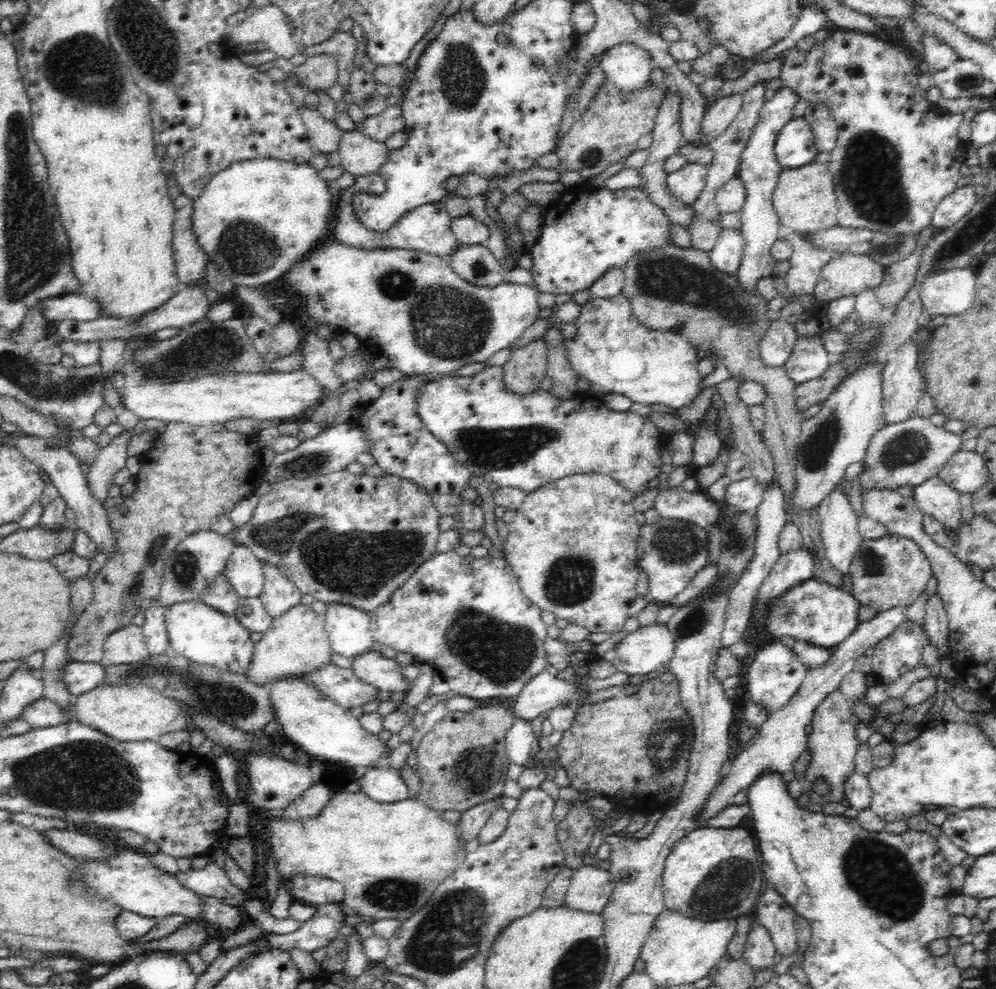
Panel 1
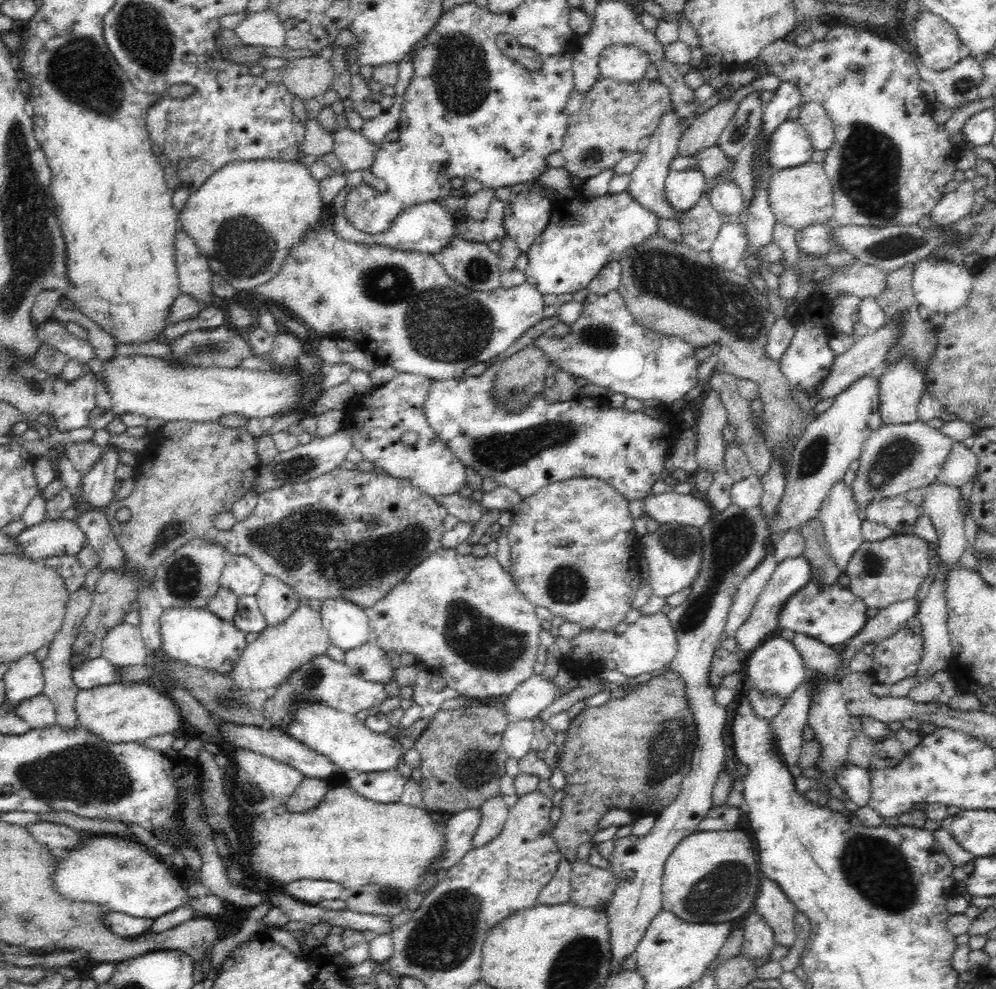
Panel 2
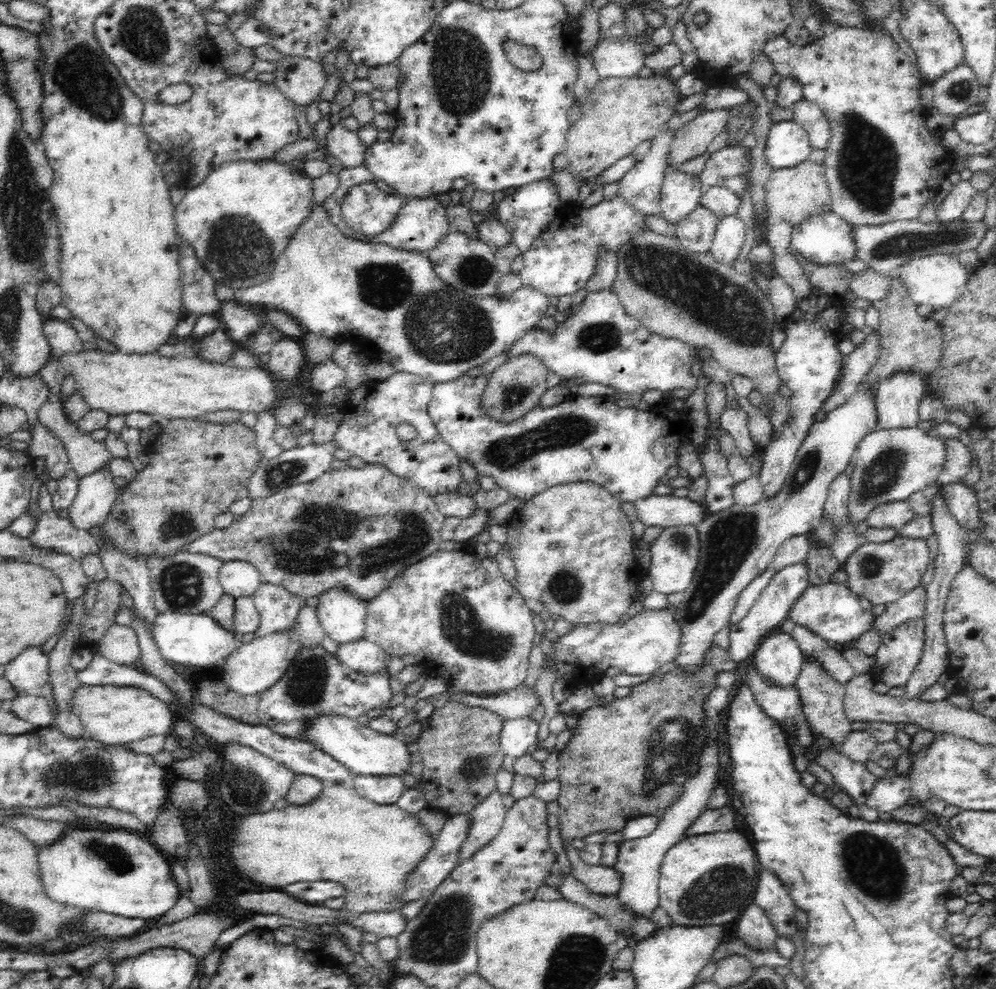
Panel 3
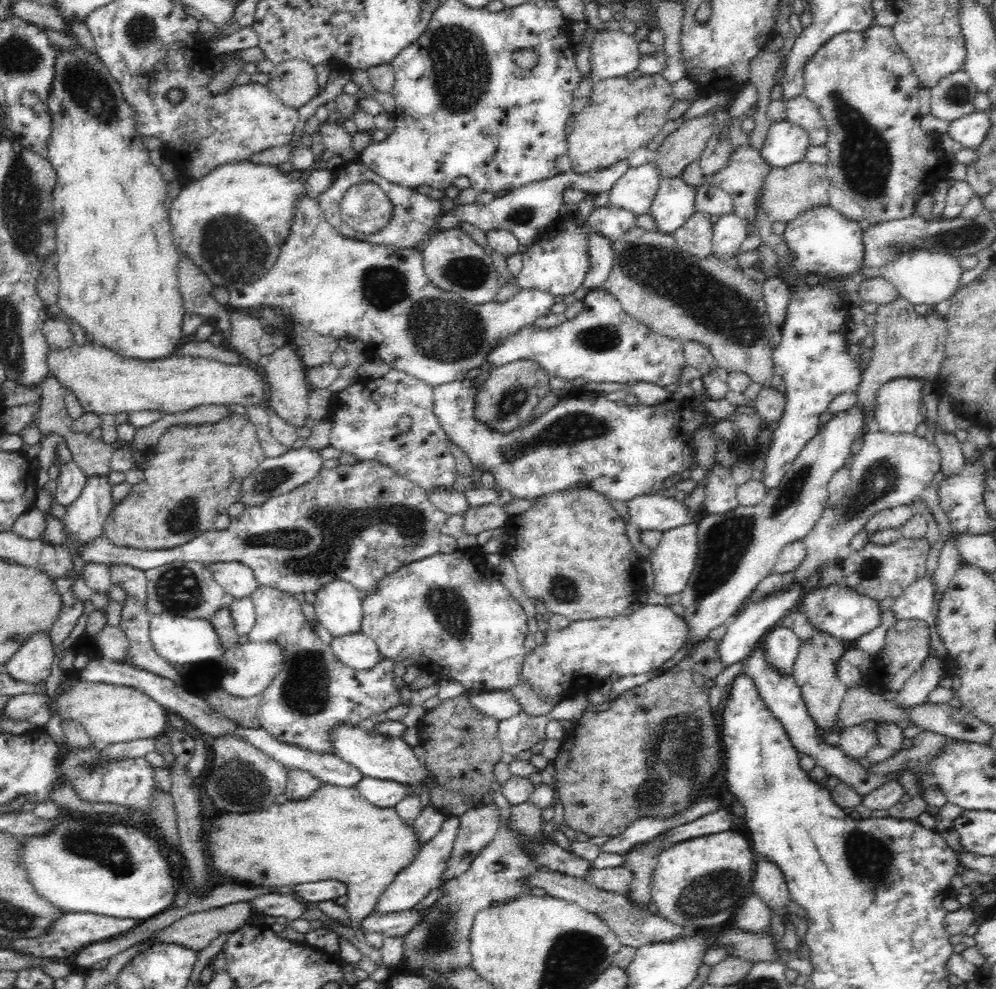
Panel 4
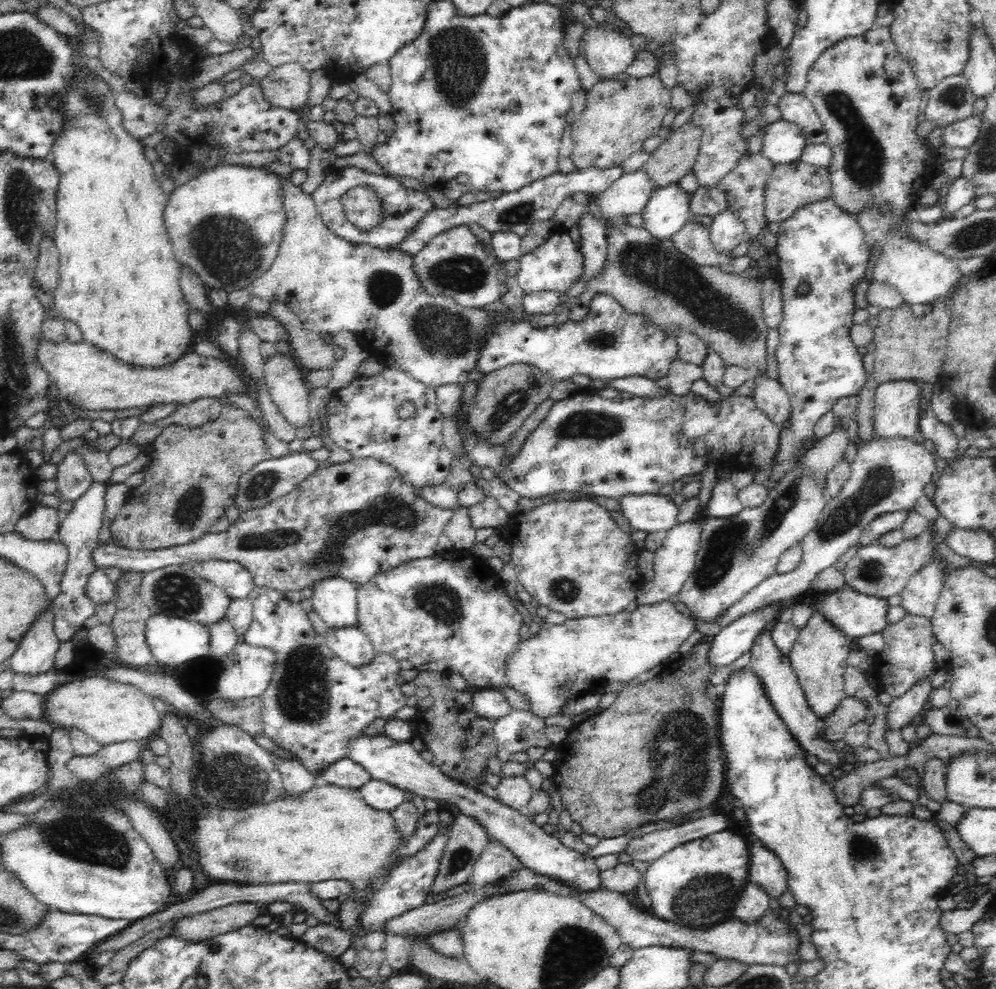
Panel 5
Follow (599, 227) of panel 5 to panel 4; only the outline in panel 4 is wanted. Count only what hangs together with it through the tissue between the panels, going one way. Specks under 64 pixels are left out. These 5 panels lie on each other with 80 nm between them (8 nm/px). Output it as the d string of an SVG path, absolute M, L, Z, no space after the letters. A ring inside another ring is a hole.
M597 232L588 236L588 259L590 259L589 272L583 283L583 287L589 291L600 289L606 280L609 280L613 272L614 249L612 242Z

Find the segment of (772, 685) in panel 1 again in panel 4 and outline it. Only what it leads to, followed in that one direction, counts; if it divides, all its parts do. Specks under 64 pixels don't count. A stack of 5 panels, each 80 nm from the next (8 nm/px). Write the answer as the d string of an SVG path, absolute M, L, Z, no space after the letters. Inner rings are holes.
M779 624L767 631L763 639L765 661L780 674L793 674L794 660L798 656L801 640L791 627Z

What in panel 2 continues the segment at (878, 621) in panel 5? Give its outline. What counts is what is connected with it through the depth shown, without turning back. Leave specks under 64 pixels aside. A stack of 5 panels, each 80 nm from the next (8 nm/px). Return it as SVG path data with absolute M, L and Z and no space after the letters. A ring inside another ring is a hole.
M810 579L802 590L786 599L778 615L777 630L799 632L828 646L836 646L857 636L867 623L867 609L863 599L858 598L849 587L842 587L840 583L819 585Z

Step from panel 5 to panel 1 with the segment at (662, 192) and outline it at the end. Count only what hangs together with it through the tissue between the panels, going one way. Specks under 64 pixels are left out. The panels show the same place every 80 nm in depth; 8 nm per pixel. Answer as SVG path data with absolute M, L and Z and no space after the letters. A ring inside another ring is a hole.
M686 163L680 170L667 176L670 193L680 202L692 205L705 187L708 168L700 163Z

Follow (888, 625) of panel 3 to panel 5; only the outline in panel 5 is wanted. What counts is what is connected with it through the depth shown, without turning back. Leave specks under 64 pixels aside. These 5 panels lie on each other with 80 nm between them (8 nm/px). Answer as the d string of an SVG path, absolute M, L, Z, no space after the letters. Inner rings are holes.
M939 556L934 560L930 558L925 568L912 575L899 594L902 597L900 606L906 610L906 614L916 614L931 620L945 578L944 560Z

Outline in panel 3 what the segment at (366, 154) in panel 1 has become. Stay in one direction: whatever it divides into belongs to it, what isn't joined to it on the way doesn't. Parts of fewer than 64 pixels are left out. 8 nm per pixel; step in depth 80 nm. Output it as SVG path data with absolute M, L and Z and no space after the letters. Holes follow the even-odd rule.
M343 123L332 125L327 133L325 150L340 160L342 168L364 165L366 148L357 131L346 129Z

